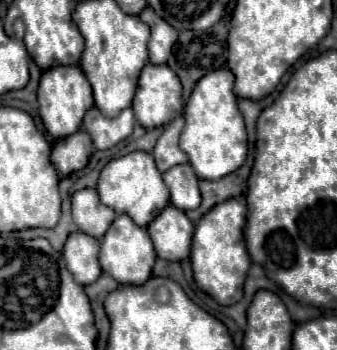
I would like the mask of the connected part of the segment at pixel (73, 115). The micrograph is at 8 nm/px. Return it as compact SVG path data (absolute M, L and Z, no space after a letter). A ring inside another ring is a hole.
M63 66L63 68L49 68L43 72L37 88L37 102L39 102L39 116L45 124L45 130L53 138L63 138L75 134L81 128L81 120L85 112L93 106L91 84L83 76L79 66Z

